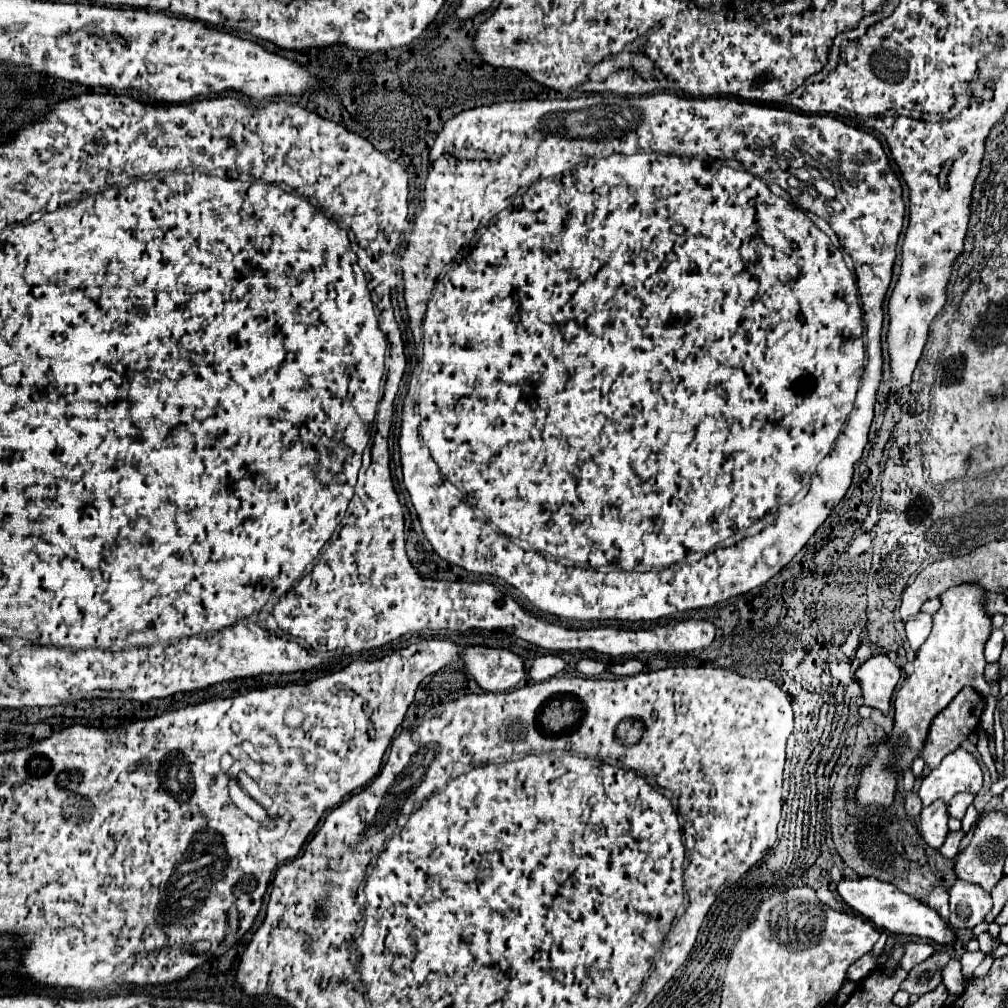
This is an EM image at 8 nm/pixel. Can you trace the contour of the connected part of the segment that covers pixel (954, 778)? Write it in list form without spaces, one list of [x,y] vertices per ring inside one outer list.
[[[965,749],[949,753],[937,769],[933,769],[919,787],[923,805],[931,805],[937,799],[949,801],[955,793],[971,791],[979,793],[983,785],[983,771],[979,761]]]

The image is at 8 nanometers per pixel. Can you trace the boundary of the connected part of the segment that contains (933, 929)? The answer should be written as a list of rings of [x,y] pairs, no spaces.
[[[859,877],[859,879],[841,879],[837,883],[837,891],[841,899],[855,911],[859,911],[863,917],[873,921],[879,929],[885,929],[895,935],[915,935],[923,939],[931,939],[937,943],[953,943],[955,935],[953,929],[937,917],[937,913],[927,907],[923,901],[899,891],[895,885],[879,881],[875,877]]]

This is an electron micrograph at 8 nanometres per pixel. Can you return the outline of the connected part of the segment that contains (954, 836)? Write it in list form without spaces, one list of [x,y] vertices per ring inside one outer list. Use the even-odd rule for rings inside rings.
[[[951,831],[951,833],[947,835],[947,839],[945,839],[945,843],[941,845],[939,853],[941,853],[943,857],[947,857],[947,859],[955,859],[957,853],[959,853],[959,843],[961,843],[961,837],[963,837],[963,835],[965,835],[963,831]]]

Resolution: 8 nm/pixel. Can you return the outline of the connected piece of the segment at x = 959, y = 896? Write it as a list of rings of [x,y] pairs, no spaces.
[[[955,881],[949,891],[951,899],[951,919],[949,925],[953,929],[973,929],[983,923],[985,915],[991,911],[993,901],[991,895],[977,883],[971,881]]]

